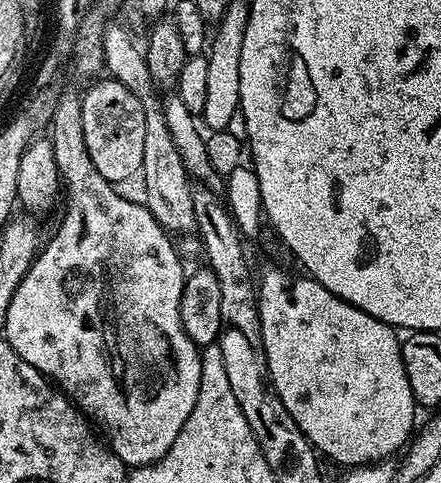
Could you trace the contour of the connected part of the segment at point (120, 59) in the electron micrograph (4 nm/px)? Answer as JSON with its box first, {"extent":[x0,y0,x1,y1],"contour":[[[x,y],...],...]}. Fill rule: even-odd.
{"extent":[104,26,196,234],"contour":[[[112,26],[105,27],[104,68],[111,79],[117,80],[122,86],[126,86],[130,90],[130,94],[134,94],[134,98],[138,98],[138,102],[142,102],[142,106],[145,110],[146,142],[143,143],[142,166],[140,167],[142,177],[144,176],[143,203],[150,210],[150,214],[154,214],[154,218],[163,226],[165,232],[169,234],[177,234],[176,232],[192,232],[196,227],[194,201],[191,197],[194,184],[188,175],[186,166],[183,165],[182,157],[178,154],[178,148],[175,146],[170,129],[166,124],[166,114],[164,113],[162,96],[158,91],[158,86],[150,78],[150,66],[146,62],[141,45],[136,45],[135,38],[132,37],[126,29],[112,28]]]}

